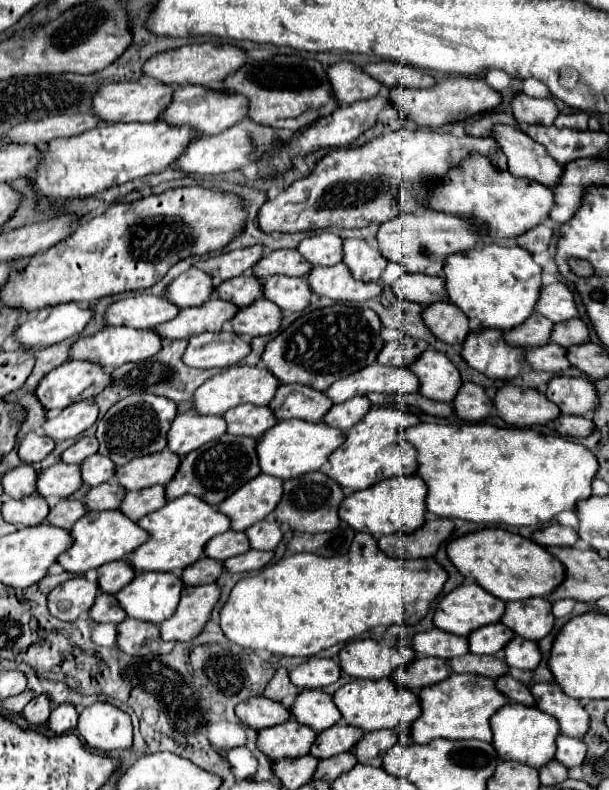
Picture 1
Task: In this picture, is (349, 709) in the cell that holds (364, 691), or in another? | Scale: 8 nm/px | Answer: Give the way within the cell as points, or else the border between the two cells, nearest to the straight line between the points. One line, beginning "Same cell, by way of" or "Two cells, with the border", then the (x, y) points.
Same cell, by way of (365, 707)

